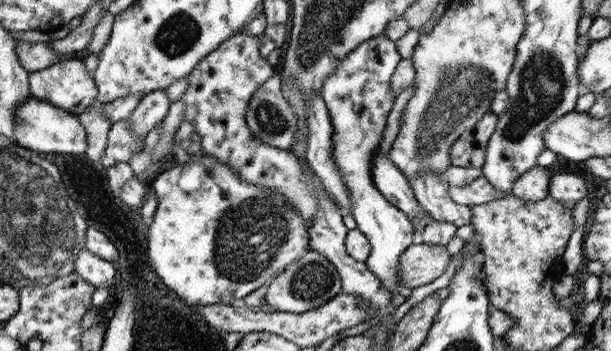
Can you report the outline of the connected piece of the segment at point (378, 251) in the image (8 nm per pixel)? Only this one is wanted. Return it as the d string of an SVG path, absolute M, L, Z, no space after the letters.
M382 33L358 44L349 54L346 54L338 66L325 77L319 90L319 96L325 103L330 115L330 125L332 125L332 157L334 157L334 163L340 171L342 185L344 185L348 199L350 199L348 213L355 221L355 227L364 234L370 244L370 253L364 261L366 268L379 279L380 287L384 287L393 296L398 294L398 286L400 286L395 277L395 273L398 272L396 269L398 256L408 245L415 242L415 236L412 233L411 220L400 209L388 203L384 196L378 192L378 188L374 186L370 167L372 167L374 151L379 149L378 144L382 137L382 131L384 131L384 125L386 125L386 117L388 117L392 103L394 103L394 90L391 90L390 77L400 60L401 57L394 48L394 42Z

